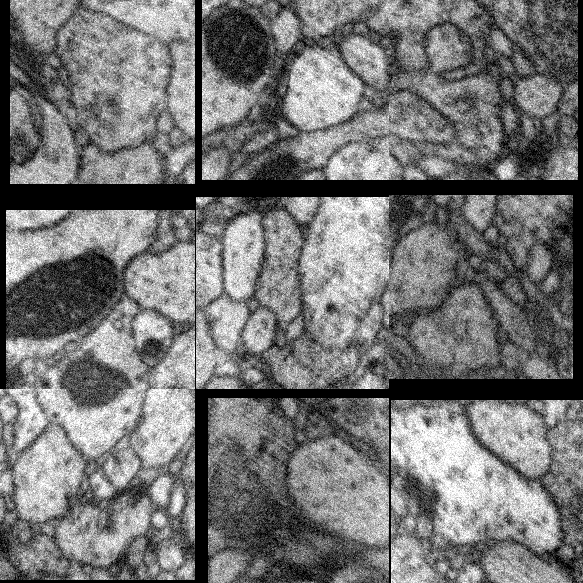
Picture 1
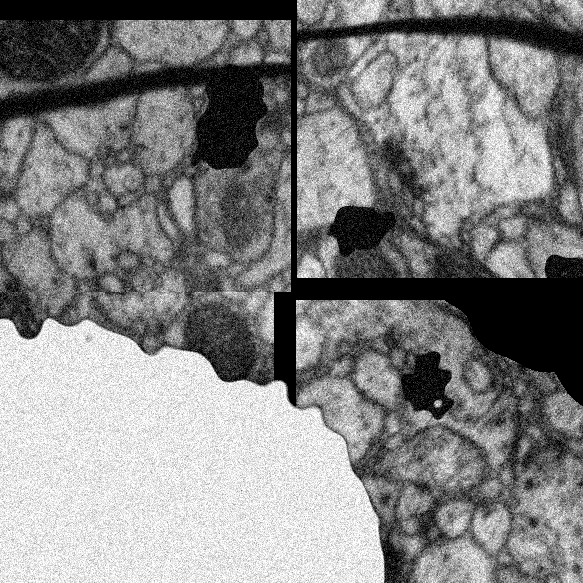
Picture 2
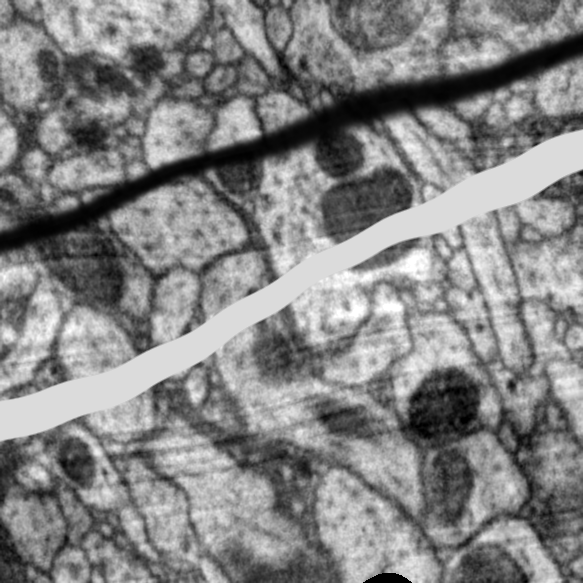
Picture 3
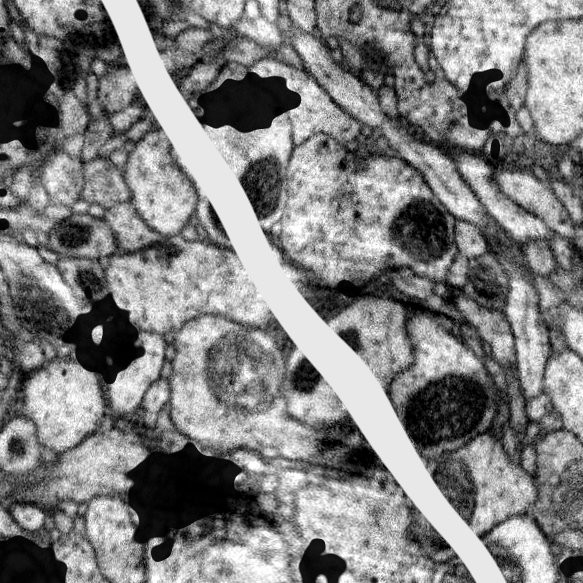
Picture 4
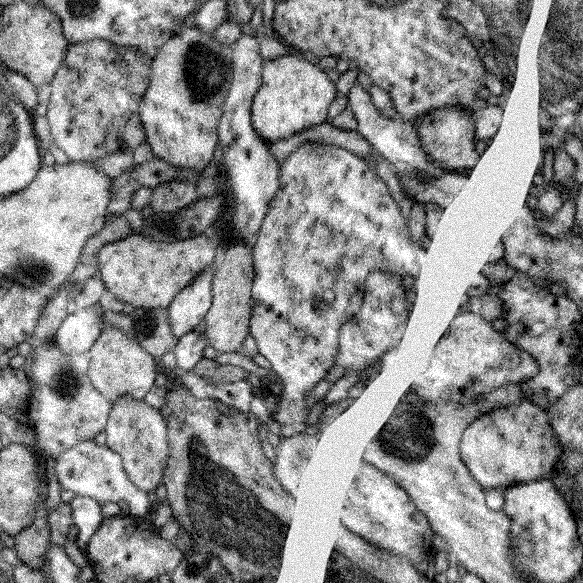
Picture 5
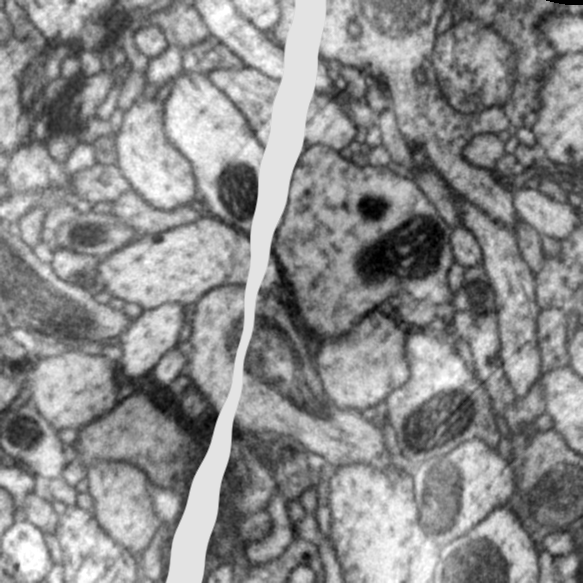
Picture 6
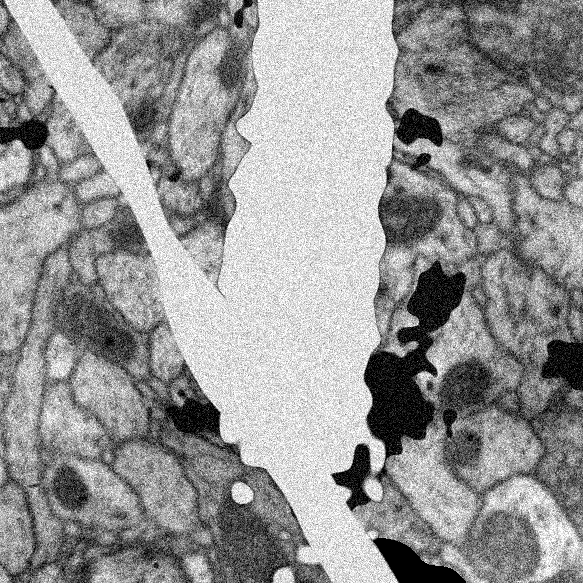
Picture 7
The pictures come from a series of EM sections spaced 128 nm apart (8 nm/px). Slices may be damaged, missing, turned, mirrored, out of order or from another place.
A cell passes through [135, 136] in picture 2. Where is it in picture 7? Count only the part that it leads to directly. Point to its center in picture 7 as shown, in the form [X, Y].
[150, 466]

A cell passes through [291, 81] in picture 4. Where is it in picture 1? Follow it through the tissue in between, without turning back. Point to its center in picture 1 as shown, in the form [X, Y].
[323, 92]

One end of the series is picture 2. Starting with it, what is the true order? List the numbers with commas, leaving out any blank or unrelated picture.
2, 1, 5, 7, 3, 6, 4

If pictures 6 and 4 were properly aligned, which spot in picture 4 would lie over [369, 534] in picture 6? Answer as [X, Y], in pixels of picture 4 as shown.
[353, 546]

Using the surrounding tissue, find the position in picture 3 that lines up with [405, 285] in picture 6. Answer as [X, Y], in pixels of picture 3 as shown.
[393, 261]

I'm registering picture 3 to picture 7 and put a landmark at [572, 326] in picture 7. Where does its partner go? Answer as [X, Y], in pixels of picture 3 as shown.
[561, 340]

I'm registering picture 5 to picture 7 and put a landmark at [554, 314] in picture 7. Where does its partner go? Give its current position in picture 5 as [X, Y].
[566, 329]

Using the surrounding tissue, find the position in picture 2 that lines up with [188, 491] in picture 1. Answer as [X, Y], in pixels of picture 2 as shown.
[201, 221]

